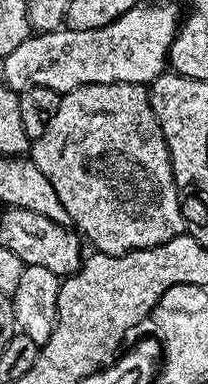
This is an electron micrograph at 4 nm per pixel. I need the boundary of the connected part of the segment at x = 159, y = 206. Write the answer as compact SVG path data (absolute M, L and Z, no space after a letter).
M132 83L82 85L79 89L73 89L70 93L62 94L60 108L56 110L56 115L52 115L52 123L48 123L48 127L44 127L44 135L40 135L40 139L32 142L28 153L36 163L36 167L40 167L40 171L44 171L48 183L52 183L52 191L56 191L56 195L60 195L60 203L64 203L64 211L68 211L70 216L70 225L87 242L90 240L97 252L108 255L124 255L131 253L134 249L147 249L148 247L163 245L187 232L186 217L182 214L182 201L178 198L180 187L176 183L172 171L172 159L168 151L168 143L164 139L164 131L160 131L160 123L150 106L150 90L145 85L133 85Z

